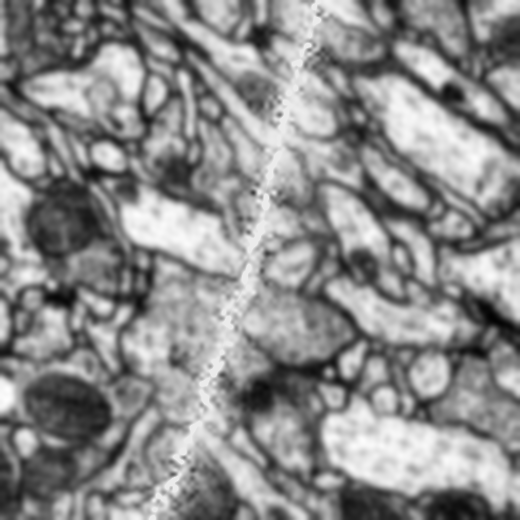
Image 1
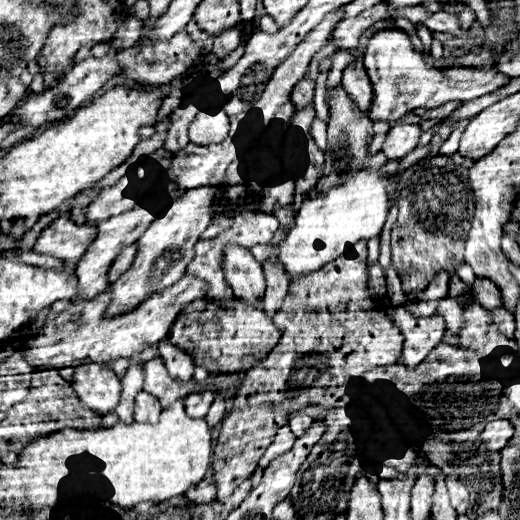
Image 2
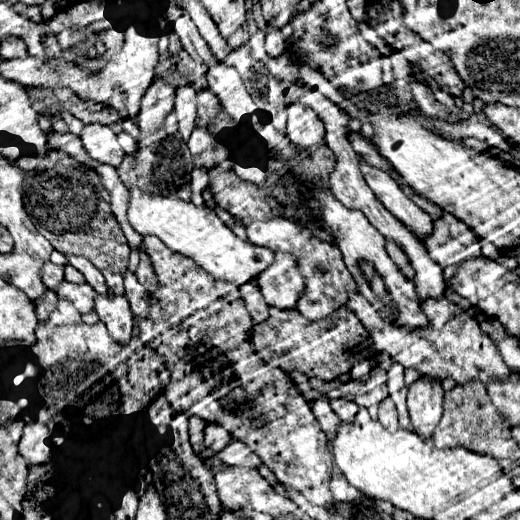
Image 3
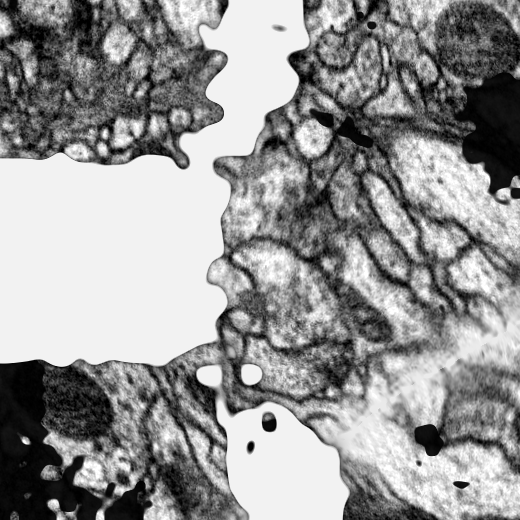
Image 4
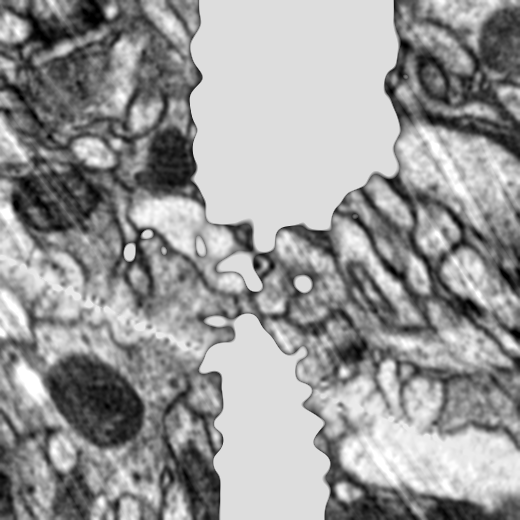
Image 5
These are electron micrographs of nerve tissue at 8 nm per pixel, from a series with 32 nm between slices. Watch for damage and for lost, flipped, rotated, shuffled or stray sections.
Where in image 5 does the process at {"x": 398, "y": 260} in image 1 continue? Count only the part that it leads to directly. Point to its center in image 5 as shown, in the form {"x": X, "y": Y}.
{"x": 389, "y": 256}

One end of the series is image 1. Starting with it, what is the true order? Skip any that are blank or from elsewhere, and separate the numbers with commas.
1, 2, 3, 5, 4

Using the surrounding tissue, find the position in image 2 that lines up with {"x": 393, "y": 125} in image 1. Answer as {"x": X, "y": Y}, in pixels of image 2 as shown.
{"x": 128, "y": 133}

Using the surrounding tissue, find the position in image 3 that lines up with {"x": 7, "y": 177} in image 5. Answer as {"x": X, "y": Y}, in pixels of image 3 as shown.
{"x": 14, "y": 168}

